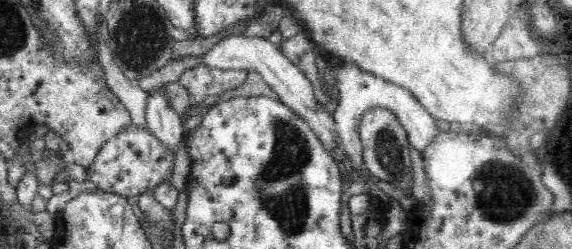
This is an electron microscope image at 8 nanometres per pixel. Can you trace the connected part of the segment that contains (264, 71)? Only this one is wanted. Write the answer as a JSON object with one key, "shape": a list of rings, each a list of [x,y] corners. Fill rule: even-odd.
{"shape":[[[243,34],[225,36],[201,57],[202,59],[199,62],[208,68],[247,70],[248,73],[249,71],[259,73],[263,80],[270,85],[270,88],[278,94],[281,102],[286,104],[293,112],[296,112],[319,137],[322,145],[339,165],[342,182],[344,184],[351,182],[351,174],[355,172],[355,167],[353,167],[351,157],[347,155],[347,149],[345,149],[343,141],[341,141],[341,135],[339,135],[337,125],[335,125],[335,117],[317,101],[315,92],[313,92],[313,83],[309,78],[281,52],[280,48],[271,43],[269,38],[249,37]]]}

